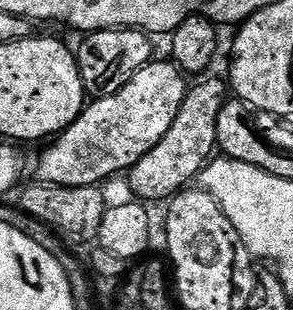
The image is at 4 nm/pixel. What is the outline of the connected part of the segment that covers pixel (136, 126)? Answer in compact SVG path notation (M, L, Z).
M151 62L142 67L116 94L91 99L83 107L82 113L45 145L38 160L37 179L43 184L60 186L98 186L117 172L129 173L130 167L176 122L176 114L184 102L188 91L187 77L173 62L157 64Z

